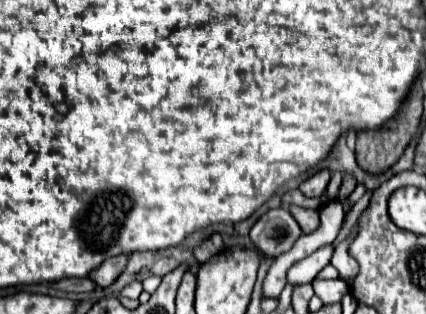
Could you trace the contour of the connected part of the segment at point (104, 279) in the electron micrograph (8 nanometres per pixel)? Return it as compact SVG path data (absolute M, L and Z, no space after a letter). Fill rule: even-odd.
M124 254L114 256L114 258L108 258L108 260L104 260L104 264L102 264L100 268L96 268L96 270L90 274L90 278L92 278L96 284L100 284L102 288L108 288L108 286L124 272L126 264L128 264L128 256L124 256Z

